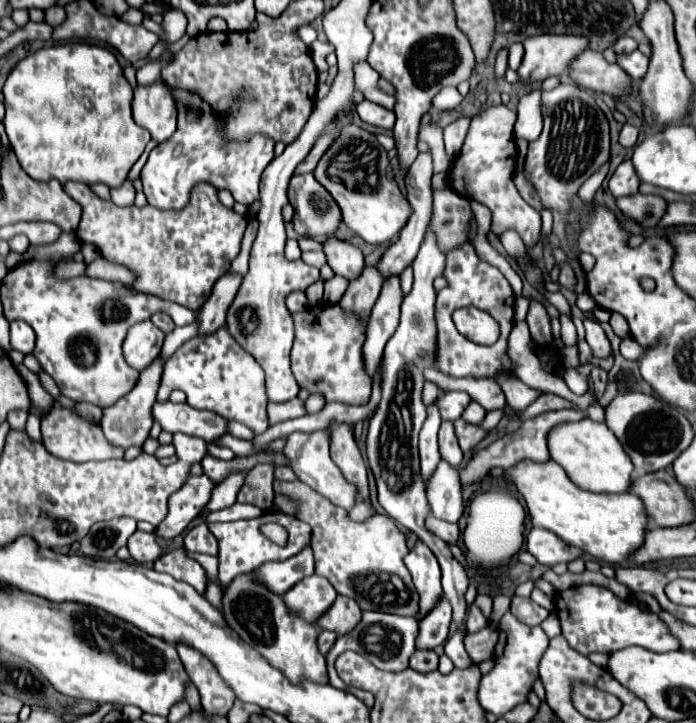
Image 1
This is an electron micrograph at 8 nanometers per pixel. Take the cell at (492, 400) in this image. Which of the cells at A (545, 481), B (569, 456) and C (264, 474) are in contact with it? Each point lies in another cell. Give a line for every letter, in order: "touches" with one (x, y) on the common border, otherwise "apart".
A: apart
B: apart
C: apart

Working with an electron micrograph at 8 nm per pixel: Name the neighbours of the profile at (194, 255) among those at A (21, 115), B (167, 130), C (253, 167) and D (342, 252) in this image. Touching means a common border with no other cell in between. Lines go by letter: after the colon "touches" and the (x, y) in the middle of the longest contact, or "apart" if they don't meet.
A: touches (77, 181)
B: apart
C: touches (188, 198)
D: apart

